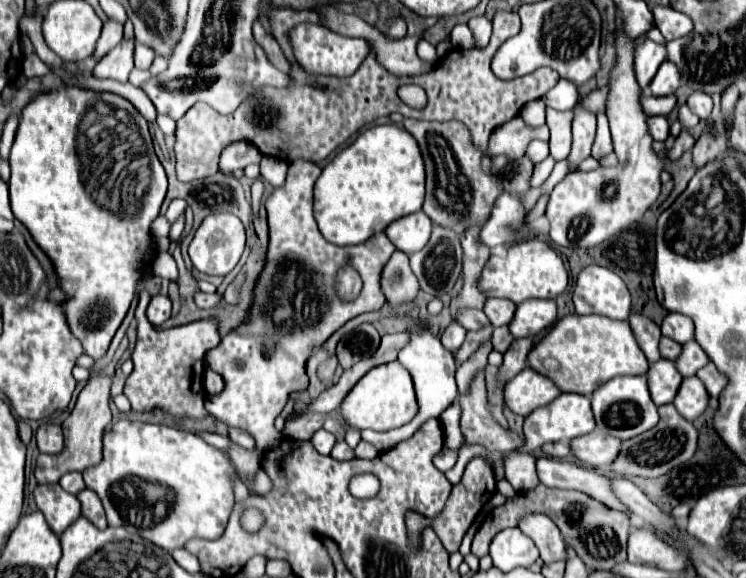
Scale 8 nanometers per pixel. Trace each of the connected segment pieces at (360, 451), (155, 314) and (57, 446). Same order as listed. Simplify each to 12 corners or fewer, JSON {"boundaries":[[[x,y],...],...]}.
{"boundaries":[[[364,440],[354,448],[356,458],[376,458],[376,448]],[[154,296],[146,308],[146,318],[160,326],[170,318],[168,296]],[[40,424],[40,452],[58,454],[64,448],[62,428]]]}

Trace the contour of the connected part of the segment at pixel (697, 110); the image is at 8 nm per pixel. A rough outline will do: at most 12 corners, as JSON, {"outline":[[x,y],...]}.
{"outline":[[694,92],[686,100],[698,118],[706,120],[712,112],[712,98]]}

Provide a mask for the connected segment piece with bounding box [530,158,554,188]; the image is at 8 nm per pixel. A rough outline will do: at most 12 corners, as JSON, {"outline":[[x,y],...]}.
{"outline":[[546,158],[534,166],[532,188],[540,186],[552,172],[554,160]]}

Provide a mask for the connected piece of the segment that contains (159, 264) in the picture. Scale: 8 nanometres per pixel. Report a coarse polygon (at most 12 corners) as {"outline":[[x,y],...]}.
{"outline":[[160,252],[152,272],[160,278],[178,280],[178,268],[170,252]]}

